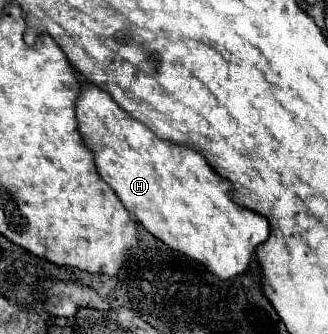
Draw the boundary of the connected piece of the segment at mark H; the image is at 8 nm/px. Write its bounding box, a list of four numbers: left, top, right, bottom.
[77,83,269,281]

